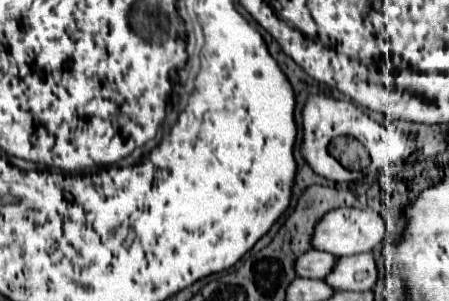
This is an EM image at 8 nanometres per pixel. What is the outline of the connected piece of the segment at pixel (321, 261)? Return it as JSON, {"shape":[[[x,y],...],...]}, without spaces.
{"shape":[[[306,251],[296,259],[294,271],[298,277],[324,279],[324,275],[328,275],[332,269],[332,263],[336,263],[334,255],[324,255],[322,251]]]}

